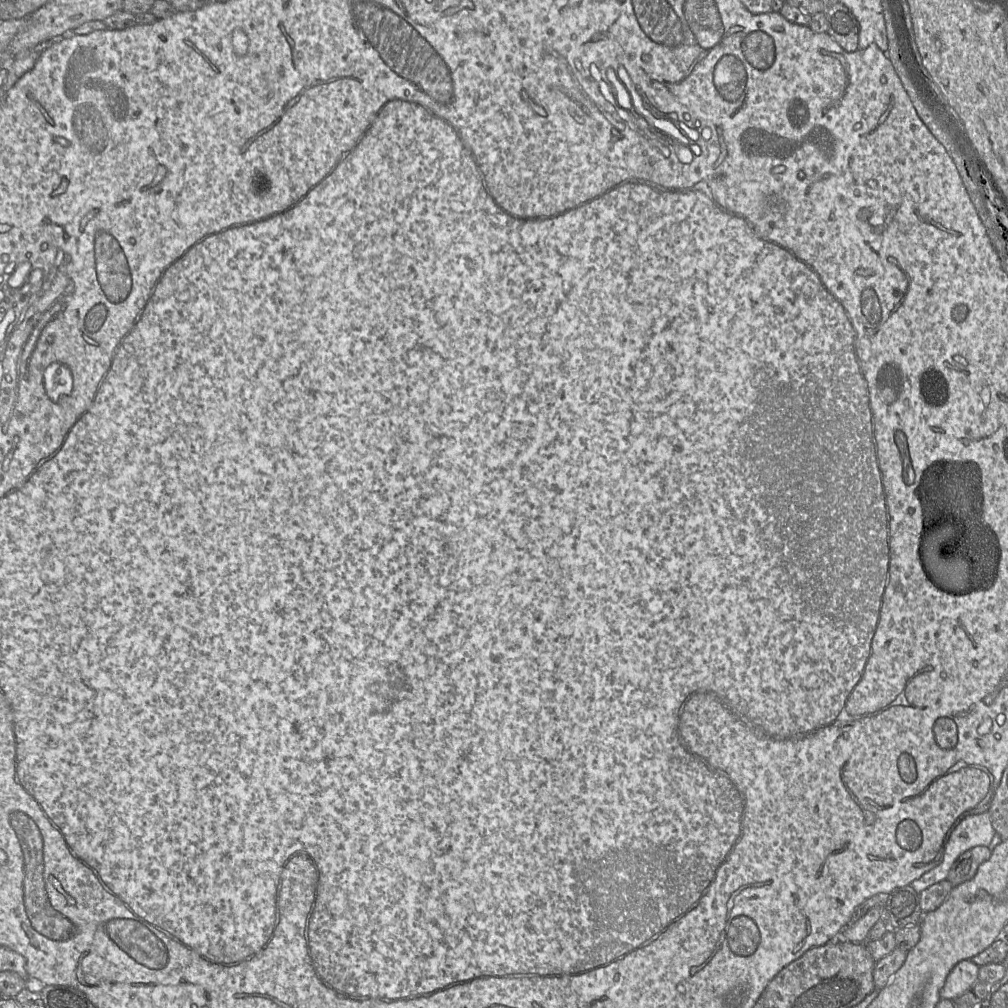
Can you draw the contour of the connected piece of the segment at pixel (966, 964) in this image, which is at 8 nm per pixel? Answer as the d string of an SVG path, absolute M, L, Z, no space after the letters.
M961 960L948 974L940 990L941 999L954 1000L967 992L978 981L979 966L972 960Z

